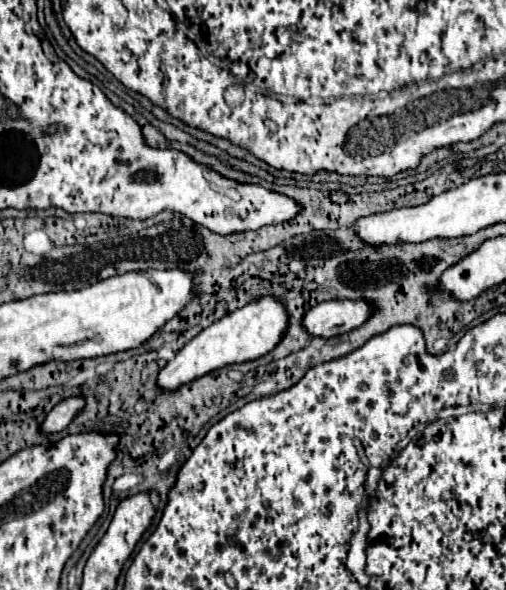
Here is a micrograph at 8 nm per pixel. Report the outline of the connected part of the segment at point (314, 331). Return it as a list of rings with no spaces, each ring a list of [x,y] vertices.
[[[324,301],[308,309],[302,317],[302,327],[312,337],[334,337],[346,333],[370,317],[366,301]]]

